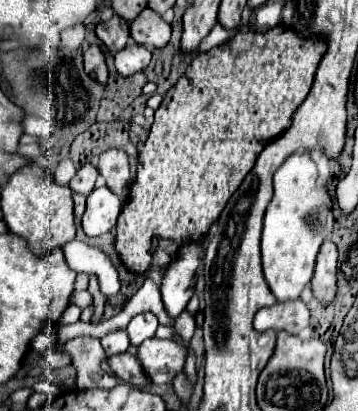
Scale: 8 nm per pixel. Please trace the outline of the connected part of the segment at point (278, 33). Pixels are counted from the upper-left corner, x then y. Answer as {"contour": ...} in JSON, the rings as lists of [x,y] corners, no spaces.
{"contour":[[[281,25],[265,33],[237,33],[225,45],[199,53],[181,79],[167,91],[161,107],[155,111],[149,137],[137,149],[137,173],[129,185],[129,197],[125,199],[123,211],[117,219],[115,251],[125,269],[137,275],[151,271],[153,265],[165,269],[171,263],[165,269],[161,285],[163,305],[171,319],[177,319],[185,311],[187,301],[193,295],[193,275],[201,253],[199,241],[205,239],[209,227],[219,219],[229,197],[253,169],[255,159],[265,145],[291,127],[291,115],[305,101],[323,53],[323,41],[303,39]]]}

